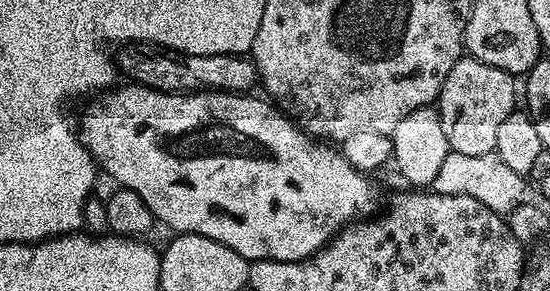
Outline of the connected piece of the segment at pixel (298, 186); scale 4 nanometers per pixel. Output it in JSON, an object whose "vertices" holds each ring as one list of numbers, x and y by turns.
{"vertices":[[135,82,125,83,125,88,121,86,113,87,111,90,105,91,99,98,93,99,92,105,88,108,88,121,84,124,84,129,79,129,78,135,80,141,84,143,84,149,92,156,92,159,96,161,99,171,104,172,112,180,117,180,115,183,121,188,129,188,134,190,134,194,138,194,142,198,142,202,146,202,146,206,150,206,153,217,157,221,160,220,168,228,173,228,173,233,179,234,182,232,189,232,190,234,198,234,199,236,205,236,206,238,214,238,214,242,222,242,222,246,230,246,230,250,234,250,238,254,242,254,242,258,249,262,253,260,281,260,283,264,290,264,294,260,305,260,307,256,312,256,315,252,320,251,329,240,332,239,336,233,341,232,343,228,348,227,357,218,368,218,377,211,376,208,376,188,372,184,368,184,369,177,363,172,354,170,354,166,350,166,350,162,346,162,343,151,339,147,333,146,328,142,321,142,319,139,313,138,308,135,307,132,300,129,297,124,292,123,279,108,273,106,267,99,261,98,259,100,256,94,237,94,234,92,209,92,207,90,201,90,198,92,159,92,153,88,145,88,143,84,137,84]]}

